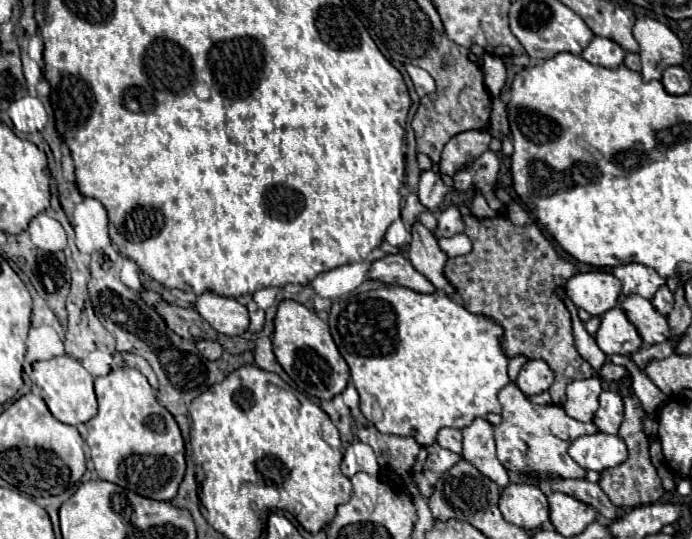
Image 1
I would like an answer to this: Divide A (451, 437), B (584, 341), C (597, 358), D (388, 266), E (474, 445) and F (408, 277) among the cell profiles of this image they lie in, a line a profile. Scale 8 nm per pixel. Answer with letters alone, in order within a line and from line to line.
A
B C
D F
E

